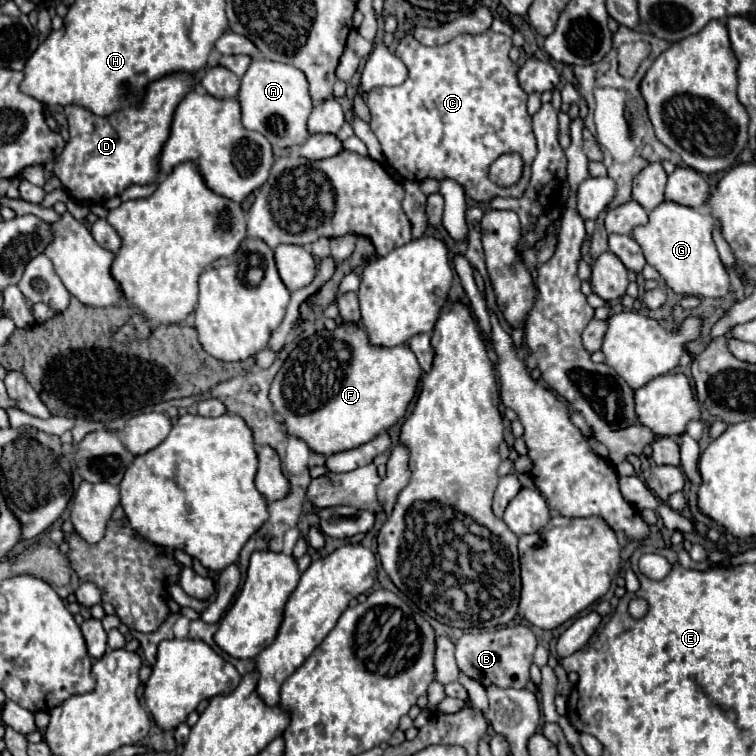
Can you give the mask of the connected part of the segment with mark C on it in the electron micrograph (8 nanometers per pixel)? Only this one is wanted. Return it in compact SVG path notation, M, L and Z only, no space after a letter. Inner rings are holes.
M486 30L486 32L476 34L476 36L472 36L472 34L458 34L458 36L452 38L448 44L432 46L432 48L420 44L420 42L418 42L414 36L410 36L410 34L404 36L404 38L398 42L396 56L400 56L402 62L404 62L406 68L408 68L408 78L406 78L406 82L400 84L400 86L394 86L394 88L380 86L380 88L370 90L368 96L366 96L366 104L368 104L370 116L372 116L370 128L372 128L372 132L376 134L378 142L380 142L380 146L382 146L382 152L384 152L384 156L386 156L386 160L388 160L388 164L390 164L404 180L422 182L422 180L426 180L426 178L436 178L436 180L450 178L450 180L456 180L458 184L462 184L464 190L466 190L466 194L468 194L470 198L474 198L476 202L490 202L490 200L496 198L496 196L520 198L520 196L524 194L524 190L526 190L526 186L528 186L528 180L530 180L530 164L532 164L532 160L534 160L534 156L536 156L536 138L534 138L534 134L532 134L530 116L528 116L528 112L526 112L526 98L528 98L528 96L526 96L524 90L518 86L518 80L516 80L516 70L518 70L518 68L516 68L516 64L508 58L510 48L512 48L512 38L508 38L508 36L504 36L504 34L496 34L496 32L492 32L492 30ZM502 154L520 154L522 160L524 160L522 178L520 178L516 184L508 186L508 188L500 188L500 186L496 186L496 184L488 178L488 166L490 166L490 162L494 162L494 160L496 160L498 156L502 156Z

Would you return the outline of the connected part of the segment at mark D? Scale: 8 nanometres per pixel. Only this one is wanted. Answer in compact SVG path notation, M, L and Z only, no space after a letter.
M172 74L172 76L160 78L148 86L140 108L126 108L106 118L94 116L90 110L84 110L80 106L66 106L64 114L68 118L70 140L54 164L54 176L62 182L62 188L68 192L68 196L72 196L78 202L106 202L114 196L120 196L126 188L134 184L142 186L142 184L154 182L158 176L158 154L168 138L172 114L178 102L184 98L184 94L192 90L192 86L194 86L194 80L188 74Z

